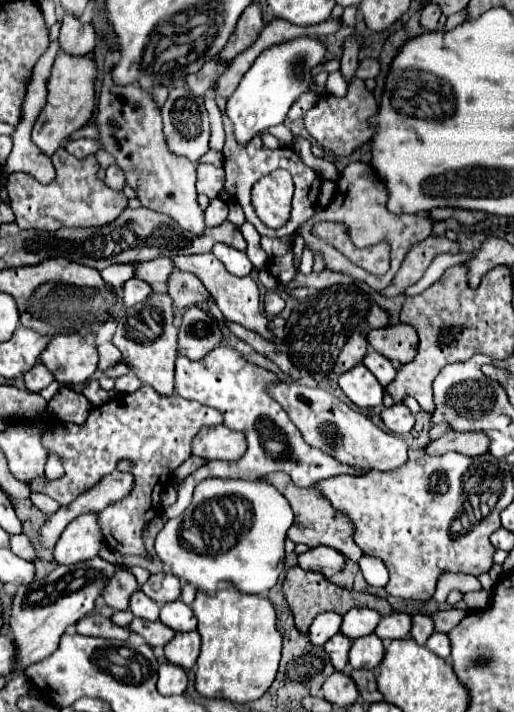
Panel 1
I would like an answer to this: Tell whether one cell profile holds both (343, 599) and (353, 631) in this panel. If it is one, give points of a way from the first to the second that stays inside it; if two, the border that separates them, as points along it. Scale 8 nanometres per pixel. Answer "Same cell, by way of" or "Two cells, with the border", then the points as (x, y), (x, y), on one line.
Two cells, with the border (343, 616), (352, 609), (362, 607), (375, 609), (376, 611), (378, 611), (378, 613), (381, 613), (383, 616)

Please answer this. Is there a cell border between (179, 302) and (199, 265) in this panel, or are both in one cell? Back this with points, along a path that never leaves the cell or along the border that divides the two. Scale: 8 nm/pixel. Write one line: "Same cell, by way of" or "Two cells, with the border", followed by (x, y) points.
Two cells, with the border (175, 270), (190, 272), (196, 275), (196, 277), (198, 277), (198, 279), (202, 281), (202, 283), (207, 287), (207, 290), (212, 294), (213, 299)

